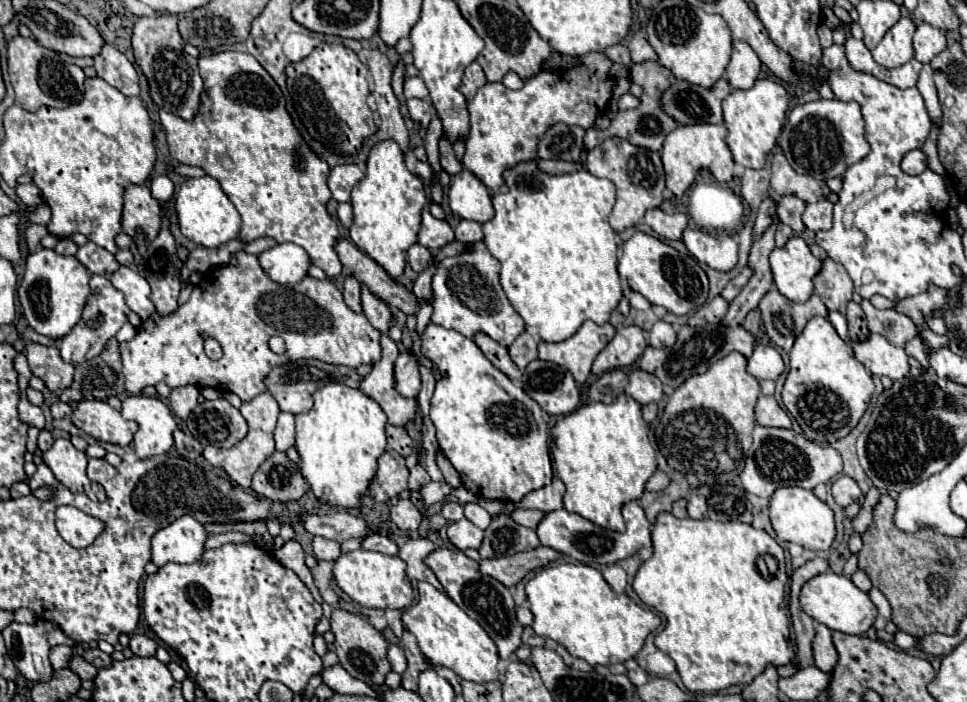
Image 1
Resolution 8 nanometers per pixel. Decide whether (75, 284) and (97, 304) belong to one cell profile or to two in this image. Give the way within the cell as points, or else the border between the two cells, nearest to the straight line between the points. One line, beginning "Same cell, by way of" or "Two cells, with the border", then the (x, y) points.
Two cells, with the border (57, 342), (66, 333), (69, 333), (73, 326), (82, 318), (83, 308), (91, 293), (90, 275)

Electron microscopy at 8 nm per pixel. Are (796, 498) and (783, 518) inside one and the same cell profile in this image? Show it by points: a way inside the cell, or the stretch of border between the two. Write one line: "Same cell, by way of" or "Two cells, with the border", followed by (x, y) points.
Same cell, by way of (795, 511)

